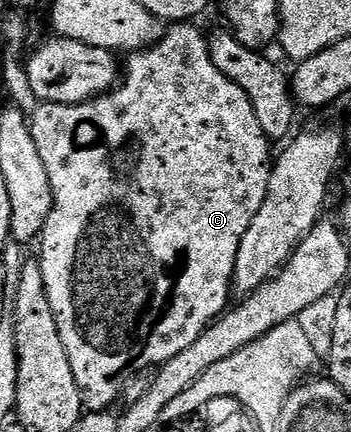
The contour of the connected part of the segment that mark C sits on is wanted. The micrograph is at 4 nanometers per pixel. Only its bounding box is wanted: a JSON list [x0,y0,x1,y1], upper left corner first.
[31,21,271,412]

